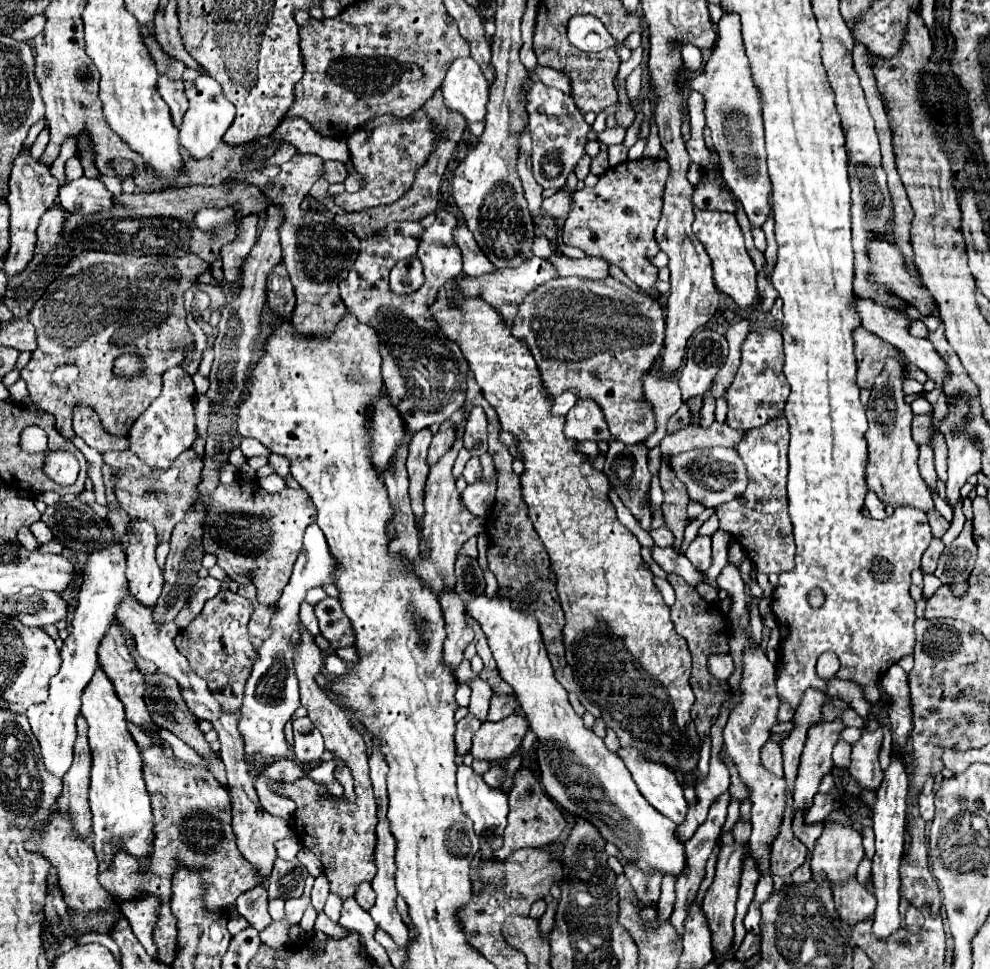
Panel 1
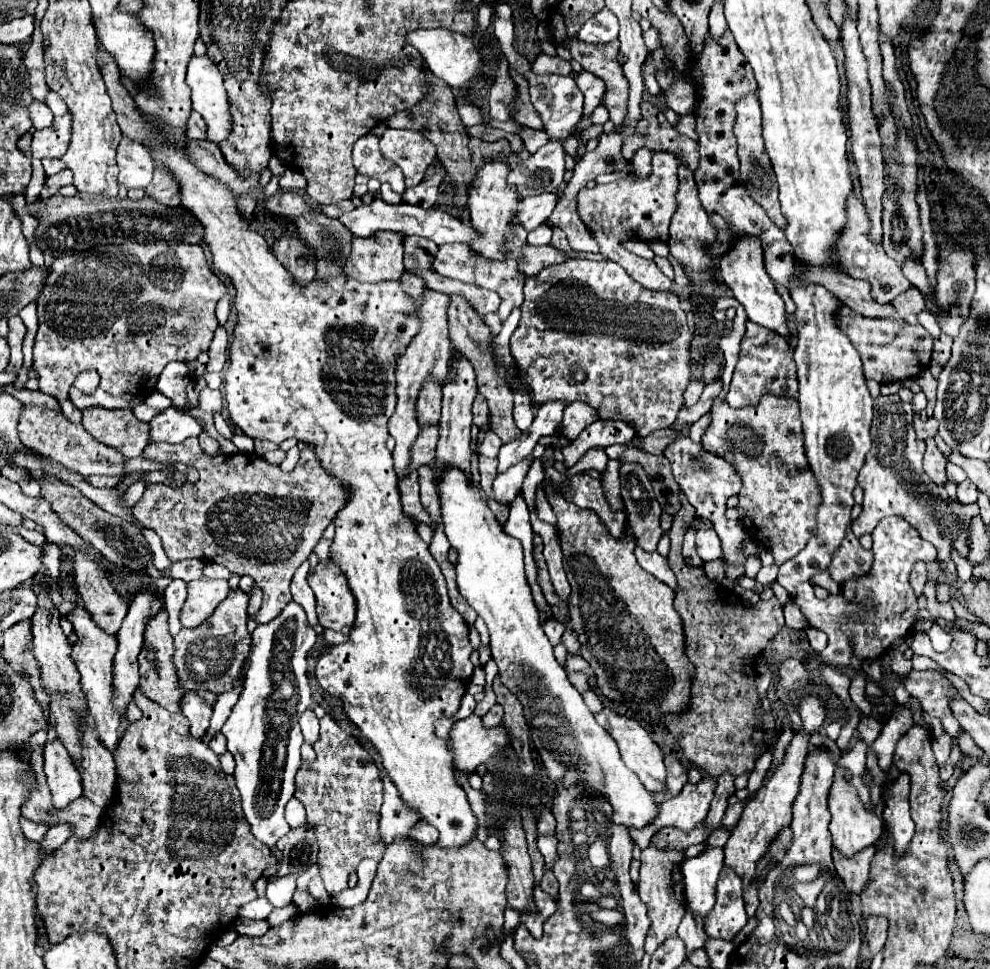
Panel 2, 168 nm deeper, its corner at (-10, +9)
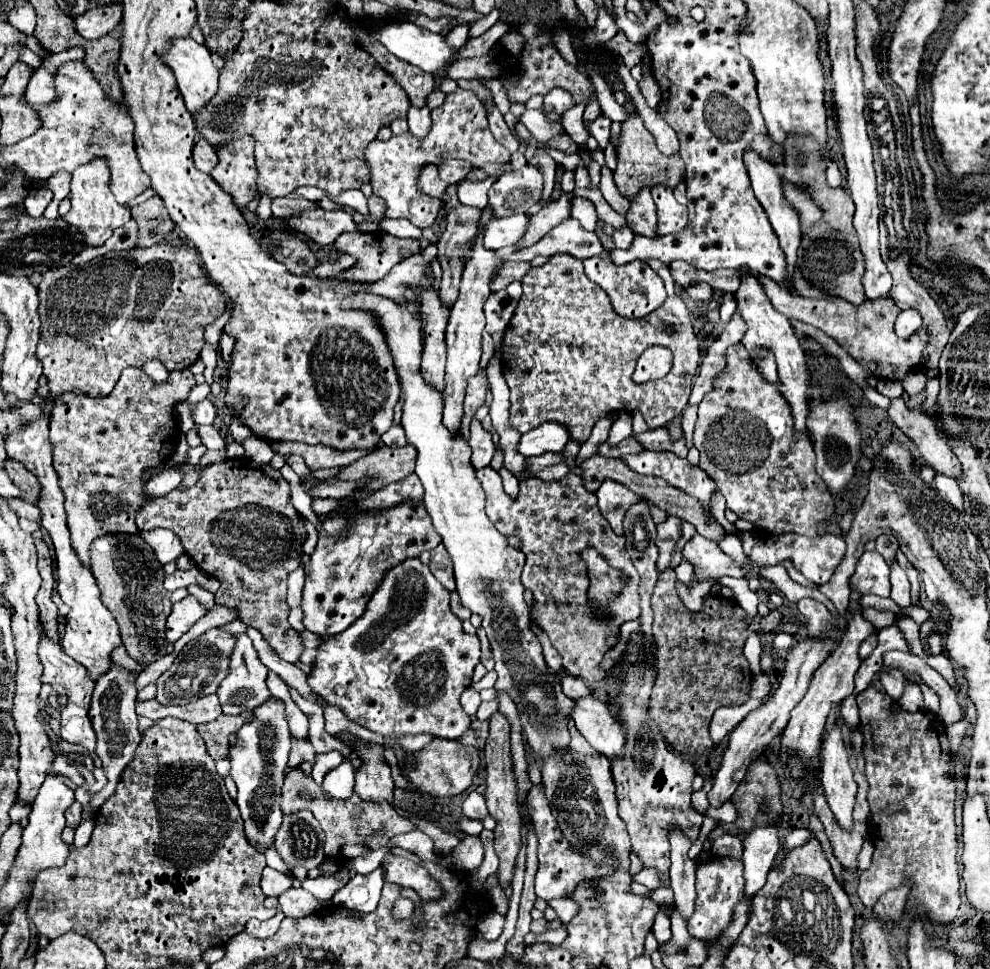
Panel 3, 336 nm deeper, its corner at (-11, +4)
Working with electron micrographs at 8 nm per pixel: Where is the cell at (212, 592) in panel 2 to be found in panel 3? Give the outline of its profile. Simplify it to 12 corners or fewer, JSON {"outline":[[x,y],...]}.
{"outline":[[191,594],[173,604],[165,642],[175,644],[205,608]]}

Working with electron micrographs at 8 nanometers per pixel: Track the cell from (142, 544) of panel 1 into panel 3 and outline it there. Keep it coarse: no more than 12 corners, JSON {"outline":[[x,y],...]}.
{"outline":[[115,664],[91,698],[91,726],[107,786],[117,788],[141,742],[135,676]]}

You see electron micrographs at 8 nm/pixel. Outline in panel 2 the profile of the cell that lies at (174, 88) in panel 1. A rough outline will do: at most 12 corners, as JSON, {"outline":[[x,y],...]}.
{"outline":[[200,113],[186,119],[190,139],[204,139],[206,125]]}

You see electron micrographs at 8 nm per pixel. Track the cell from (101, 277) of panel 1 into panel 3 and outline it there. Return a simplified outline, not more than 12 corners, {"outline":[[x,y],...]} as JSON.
{"outline":[[187,244],[45,272],[51,398],[189,368],[227,308]]}

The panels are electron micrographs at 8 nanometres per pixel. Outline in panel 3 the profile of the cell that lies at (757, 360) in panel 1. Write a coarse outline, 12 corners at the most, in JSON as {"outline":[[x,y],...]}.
{"outline":[[767,350],[761,352],[761,360],[753,360],[761,376],[775,384],[777,366],[775,358]]}

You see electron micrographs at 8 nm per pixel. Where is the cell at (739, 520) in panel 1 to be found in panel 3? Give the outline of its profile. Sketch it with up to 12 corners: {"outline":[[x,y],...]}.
{"outline":[[737,344],[693,444],[727,508],[817,534],[833,498],[811,440]]}

